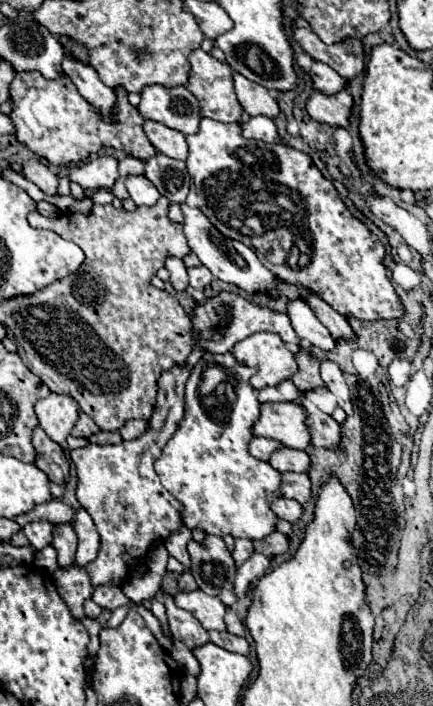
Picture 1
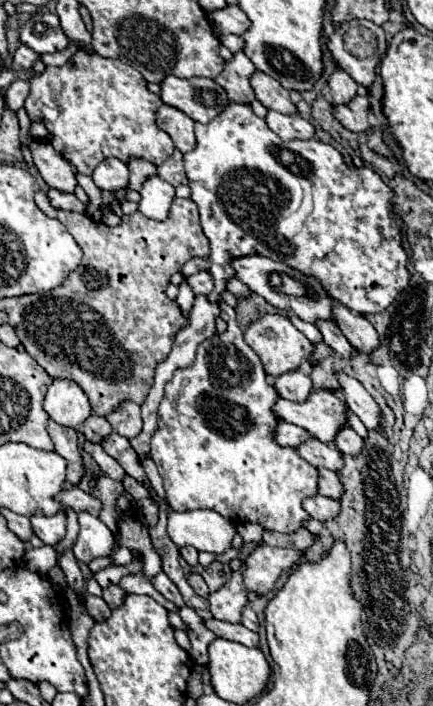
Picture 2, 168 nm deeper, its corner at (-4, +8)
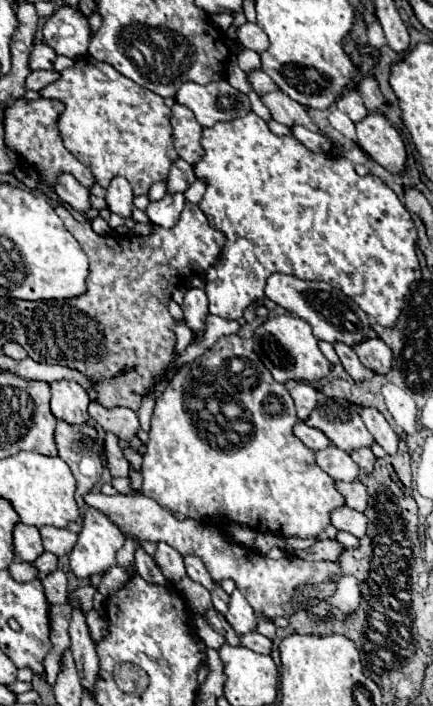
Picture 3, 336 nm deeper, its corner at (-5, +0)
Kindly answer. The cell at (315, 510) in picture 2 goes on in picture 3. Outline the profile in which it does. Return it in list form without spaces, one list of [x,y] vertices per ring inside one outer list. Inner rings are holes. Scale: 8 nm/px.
[[[341,506],[337,510],[331,512],[331,524],[337,530],[345,530],[357,538],[361,538],[365,534],[365,526],[367,526],[367,518],[365,514],[349,508],[349,506]]]

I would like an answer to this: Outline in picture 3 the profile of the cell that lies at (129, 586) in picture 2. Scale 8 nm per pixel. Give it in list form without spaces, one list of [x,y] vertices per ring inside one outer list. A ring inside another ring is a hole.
[[[259,632],[243,634],[243,636],[239,636],[239,640],[241,640],[241,646],[245,646],[253,652],[259,652],[259,654],[269,654],[271,652],[271,640],[261,636]]]

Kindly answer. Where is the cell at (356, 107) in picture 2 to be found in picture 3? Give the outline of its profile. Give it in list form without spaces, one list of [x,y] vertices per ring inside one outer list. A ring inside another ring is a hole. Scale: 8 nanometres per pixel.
[[[369,112],[357,128],[357,144],[385,170],[399,174],[403,172],[407,152],[397,130],[387,122],[381,112]]]

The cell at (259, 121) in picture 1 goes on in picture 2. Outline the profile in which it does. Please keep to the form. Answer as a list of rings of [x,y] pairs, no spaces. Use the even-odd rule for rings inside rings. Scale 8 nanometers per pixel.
[[[270,110],[266,122],[282,140],[312,140],[316,136],[316,128],[298,114],[280,114]]]

